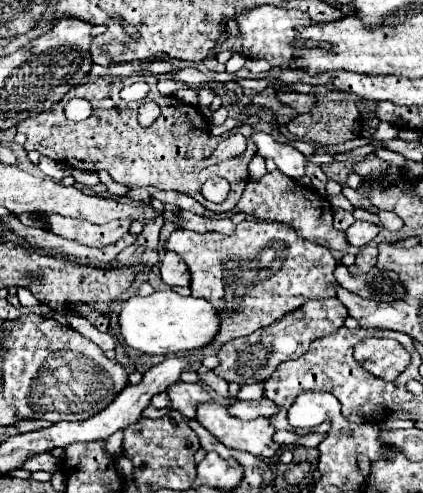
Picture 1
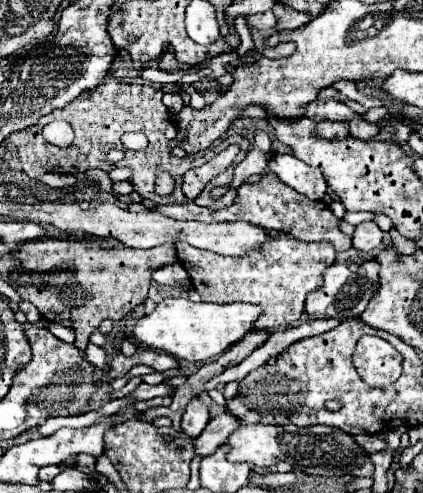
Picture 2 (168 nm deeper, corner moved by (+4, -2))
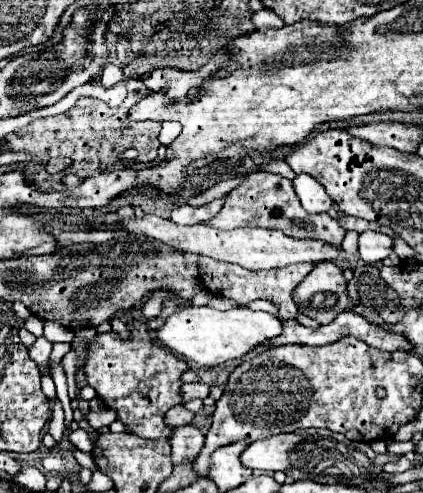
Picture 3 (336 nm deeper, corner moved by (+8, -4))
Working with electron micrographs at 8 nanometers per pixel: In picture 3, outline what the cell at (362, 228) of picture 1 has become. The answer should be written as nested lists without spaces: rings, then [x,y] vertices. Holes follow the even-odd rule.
[[[366,230],[358,238],[358,256],[366,264],[374,264],[384,260],[392,252],[392,238],[380,232]]]

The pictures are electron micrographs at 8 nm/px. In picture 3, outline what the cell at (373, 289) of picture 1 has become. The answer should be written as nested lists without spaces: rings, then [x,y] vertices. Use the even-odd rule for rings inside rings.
[[[320,262],[294,290],[294,302],[300,310],[300,314],[306,314],[308,318],[312,318],[320,324],[330,324],[340,312],[346,312],[350,308],[348,286],[346,286],[346,282],[350,278],[352,278],[352,270],[344,270],[344,274],[342,274],[342,270],[334,262]]]

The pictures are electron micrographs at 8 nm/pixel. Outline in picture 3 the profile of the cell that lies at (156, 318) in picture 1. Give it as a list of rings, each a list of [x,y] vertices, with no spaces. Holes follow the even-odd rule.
[[[188,306],[180,308],[164,320],[164,324],[156,330],[156,340],[188,362],[194,362],[198,366],[218,366],[226,360],[240,358],[256,344],[262,344],[266,338],[274,338],[278,334],[282,334],[282,324],[268,312],[256,312],[246,306],[226,312],[218,312],[210,306]]]

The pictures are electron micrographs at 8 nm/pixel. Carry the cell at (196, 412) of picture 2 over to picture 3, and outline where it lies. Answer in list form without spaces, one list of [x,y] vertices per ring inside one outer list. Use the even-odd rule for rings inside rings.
[[[184,424],[184,426],[174,428],[172,438],[168,442],[172,442],[172,462],[180,464],[180,462],[192,460],[200,454],[200,450],[204,446],[204,434],[198,426]]]

